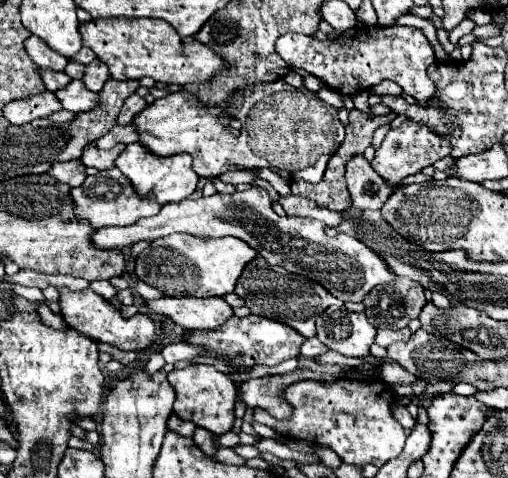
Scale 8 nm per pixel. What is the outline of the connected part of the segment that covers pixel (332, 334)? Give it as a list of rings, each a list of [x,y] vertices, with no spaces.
[[[332,306],[316,316],[316,336],[326,348],[336,350],[344,356],[366,356],[376,338],[376,328],[366,320],[364,312],[350,312],[346,308]]]

